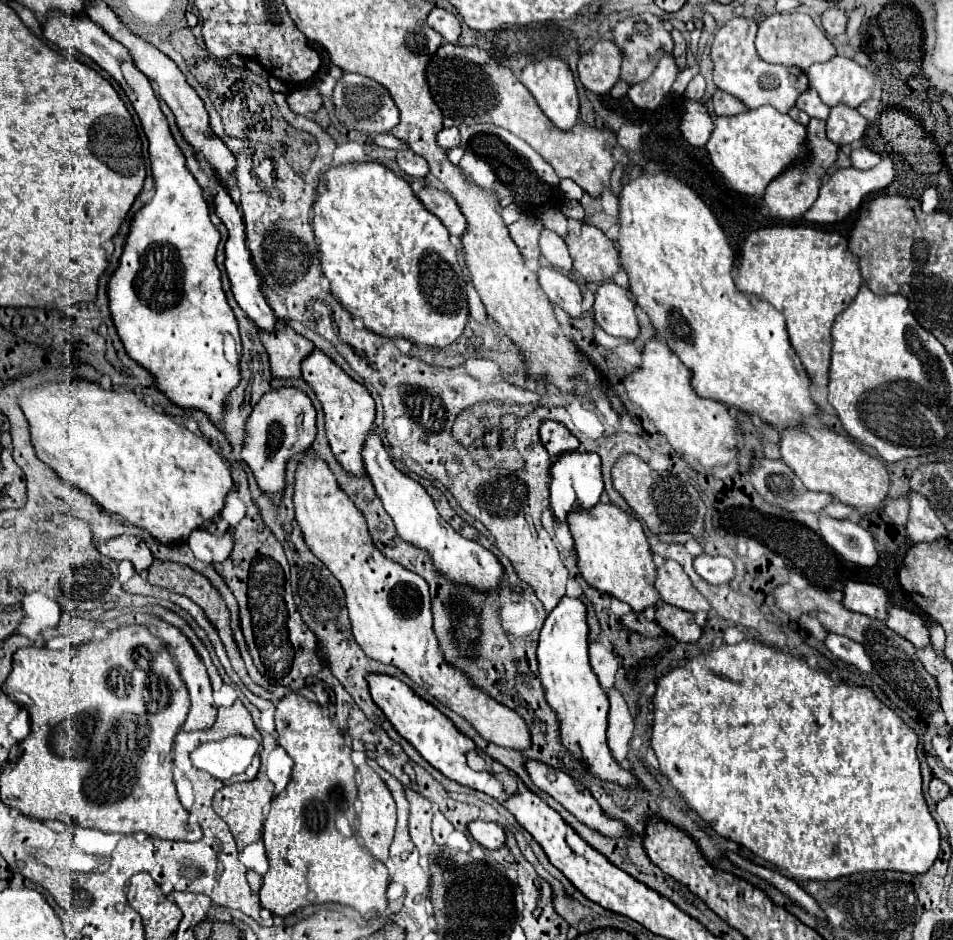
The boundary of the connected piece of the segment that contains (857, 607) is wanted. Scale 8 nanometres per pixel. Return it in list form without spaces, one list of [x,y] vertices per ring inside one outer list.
[[[848,582],[844,590],[844,608],[852,612],[860,612],[864,616],[872,616],[876,620],[886,620],[888,618],[888,608],[890,608],[890,598],[884,588],[874,586],[874,584],[864,584],[864,582]]]

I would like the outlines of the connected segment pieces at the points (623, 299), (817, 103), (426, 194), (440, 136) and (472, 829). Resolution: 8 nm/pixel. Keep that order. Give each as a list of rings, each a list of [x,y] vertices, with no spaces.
[[[606,282],[596,290],[594,300],[594,318],[596,324],[610,336],[634,340],[640,332],[636,320],[634,302],[628,296],[628,290],[620,288],[614,282]]]
[[[810,88],[806,92],[802,92],[802,96],[798,98],[796,106],[806,112],[810,118],[818,118],[818,120],[826,120],[830,114],[830,108],[820,100],[820,96]]]
[[[422,188],[418,192],[418,198],[432,214],[436,214],[442,220],[442,224],[448,228],[452,236],[462,236],[466,232],[466,218],[450,192],[436,188]]]
[[[452,126],[452,128],[442,128],[438,134],[436,134],[436,142],[442,146],[442,148],[454,148],[458,146],[460,142],[460,134],[458,134],[458,128]]]
[[[474,820],[468,824],[468,832],[474,836],[478,844],[482,844],[488,850],[498,850],[506,844],[504,828],[496,822],[484,822],[484,820]]]

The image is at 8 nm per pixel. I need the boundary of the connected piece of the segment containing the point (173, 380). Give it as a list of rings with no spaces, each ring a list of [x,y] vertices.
[[[52,10],[44,18],[42,30],[49,42],[60,44],[62,48],[76,48],[82,54],[90,56],[100,68],[104,68],[122,86],[122,90],[130,98],[136,114],[140,116],[142,128],[150,142],[148,152],[150,152],[150,166],[152,166],[156,192],[154,192],[154,198],[146,206],[142,206],[136,212],[136,216],[132,218],[120,264],[108,280],[108,306],[110,306],[110,314],[112,314],[114,326],[118,330],[118,336],[120,336],[128,356],[152,372],[158,388],[174,404],[178,404],[182,408],[204,410],[206,414],[210,414],[214,424],[220,424],[224,398],[230,394],[232,388],[238,386],[238,380],[240,380],[238,366],[228,364],[228,360],[224,358],[222,334],[230,332],[234,338],[240,338],[240,336],[238,336],[236,318],[234,318],[232,308],[228,306],[226,294],[222,290],[220,270],[214,264],[216,246],[220,242],[220,232],[210,222],[210,214],[208,214],[206,200],[202,196],[202,188],[198,186],[198,182],[190,174],[190,170],[186,168],[186,158],[170,134],[166,116],[160,110],[160,102],[150,86],[150,80],[146,78],[146,74],[142,74],[134,66],[132,54],[122,44],[118,44],[114,38],[110,38],[88,16],[82,16],[82,14],[66,16],[66,12],[62,16],[60,10]]]

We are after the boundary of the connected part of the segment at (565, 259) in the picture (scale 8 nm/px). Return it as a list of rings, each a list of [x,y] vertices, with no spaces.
[[[542,230],[540,234],[540,252],[542,256],[548,260],[550,266],[554,268],[562,268],[562,270],[570,270],[572,268],[572,260],[566,248],[566,242],[552,230]]]

